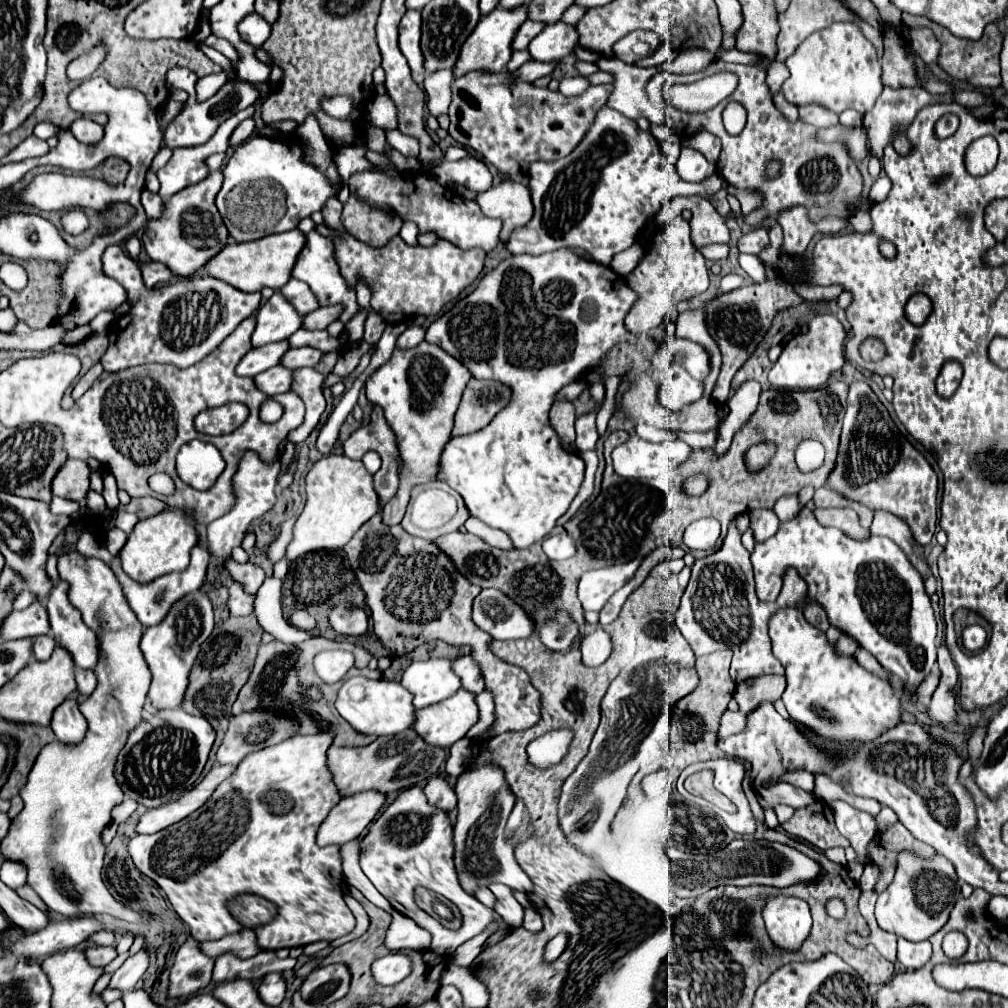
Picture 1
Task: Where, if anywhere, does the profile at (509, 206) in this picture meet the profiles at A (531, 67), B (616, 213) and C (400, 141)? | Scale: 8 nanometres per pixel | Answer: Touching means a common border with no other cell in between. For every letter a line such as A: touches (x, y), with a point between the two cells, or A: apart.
A: apart
B: touches (531, 216)
C: apart

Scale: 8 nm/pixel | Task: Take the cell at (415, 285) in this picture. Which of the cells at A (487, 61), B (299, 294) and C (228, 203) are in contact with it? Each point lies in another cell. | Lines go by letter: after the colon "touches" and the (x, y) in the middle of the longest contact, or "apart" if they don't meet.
A: apart
B: apart
C: touches (327, 201)

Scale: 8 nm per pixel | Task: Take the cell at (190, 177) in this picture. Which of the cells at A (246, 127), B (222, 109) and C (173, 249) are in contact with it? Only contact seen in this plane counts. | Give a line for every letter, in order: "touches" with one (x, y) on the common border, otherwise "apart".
A: touches (235, 128)
B: touches (215, 131)
C: touches (187, 186)

